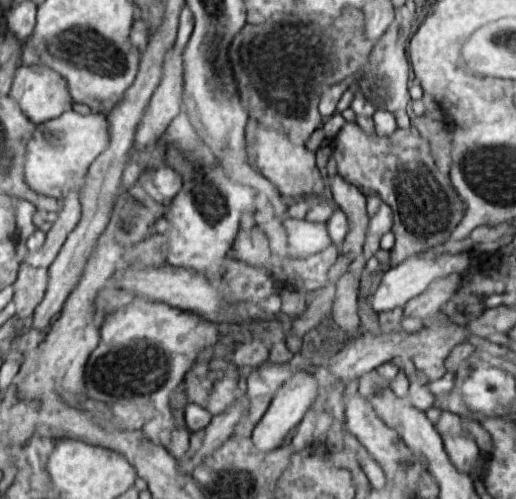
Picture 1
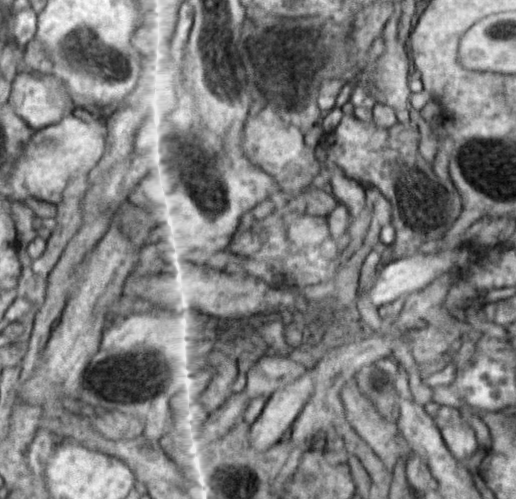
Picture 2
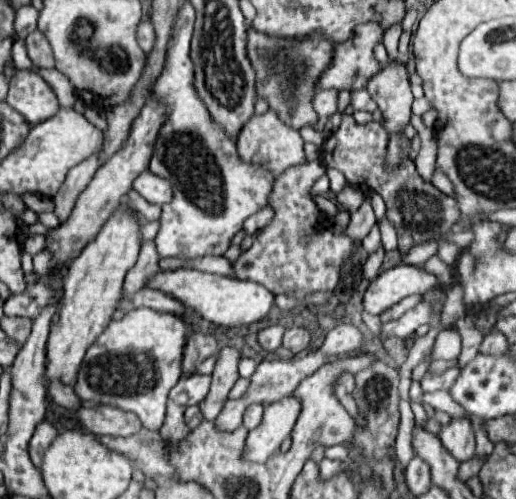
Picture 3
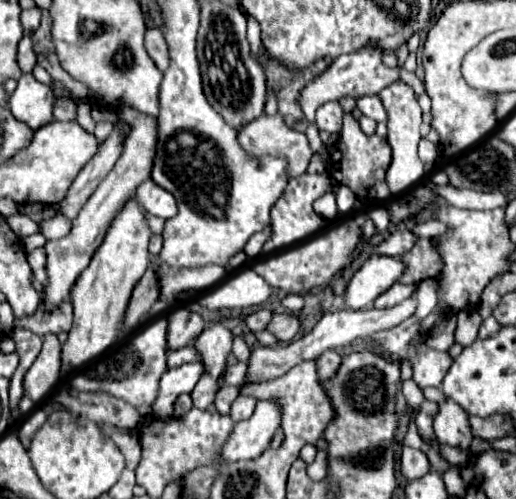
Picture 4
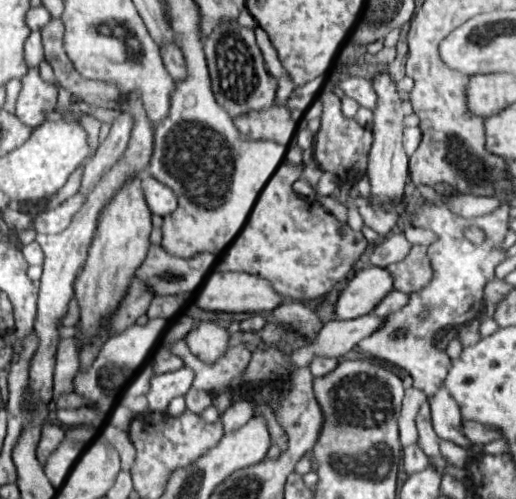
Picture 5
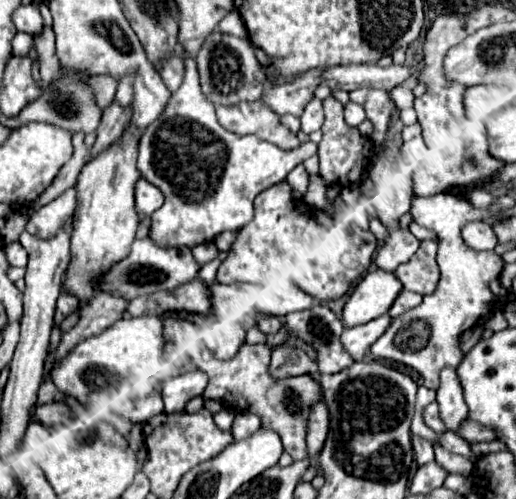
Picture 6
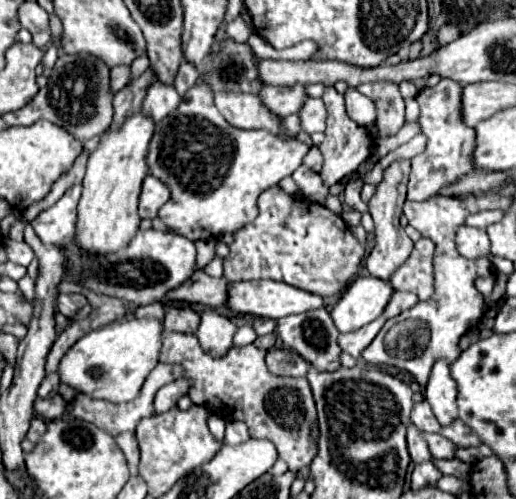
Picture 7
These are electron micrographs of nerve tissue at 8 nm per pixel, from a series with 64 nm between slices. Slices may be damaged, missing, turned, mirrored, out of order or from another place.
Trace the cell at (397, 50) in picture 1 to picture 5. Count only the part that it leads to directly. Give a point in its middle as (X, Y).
(388, 165)

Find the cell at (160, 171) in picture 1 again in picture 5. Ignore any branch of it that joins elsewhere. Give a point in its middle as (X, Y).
(161, 200)

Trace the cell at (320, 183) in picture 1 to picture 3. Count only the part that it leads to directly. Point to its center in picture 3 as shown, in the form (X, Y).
(265, 141)

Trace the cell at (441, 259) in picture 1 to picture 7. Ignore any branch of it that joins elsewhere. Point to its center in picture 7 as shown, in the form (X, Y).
(368, 298)

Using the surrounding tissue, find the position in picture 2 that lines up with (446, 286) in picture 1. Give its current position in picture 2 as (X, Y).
(446, 280)

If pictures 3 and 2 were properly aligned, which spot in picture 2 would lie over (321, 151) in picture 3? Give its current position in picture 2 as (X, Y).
(321, 145)

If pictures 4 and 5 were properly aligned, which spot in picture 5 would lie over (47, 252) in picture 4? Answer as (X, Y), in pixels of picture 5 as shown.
(48, 246)

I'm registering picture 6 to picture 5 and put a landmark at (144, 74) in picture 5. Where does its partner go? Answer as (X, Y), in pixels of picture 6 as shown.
(130, 72)

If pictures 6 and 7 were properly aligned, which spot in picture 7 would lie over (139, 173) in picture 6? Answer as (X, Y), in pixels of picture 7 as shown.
(144, 170)

